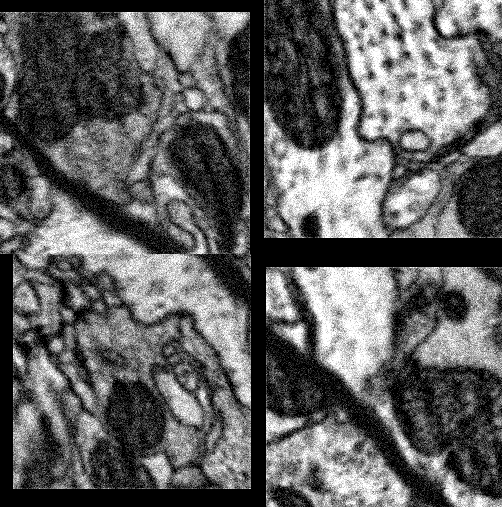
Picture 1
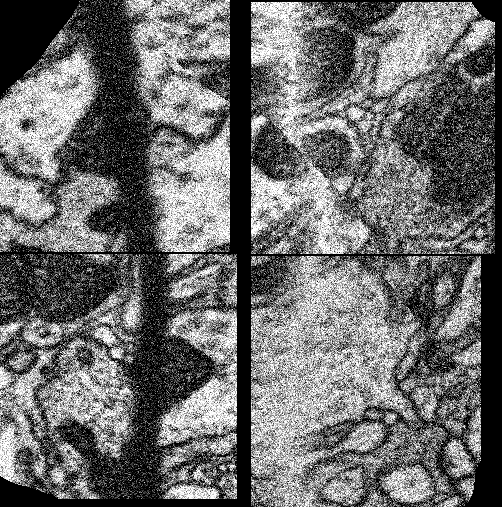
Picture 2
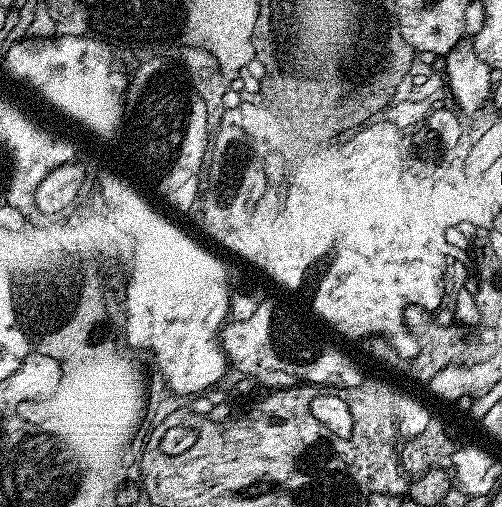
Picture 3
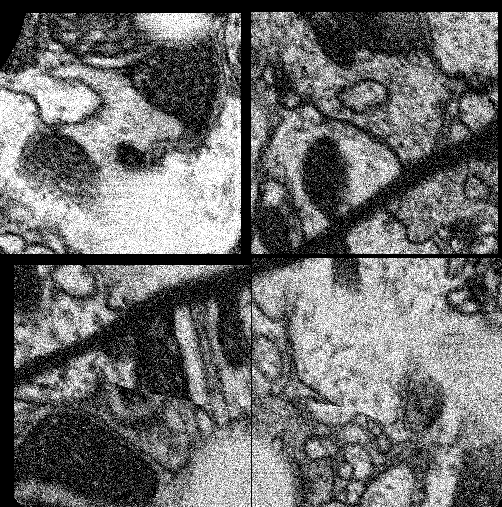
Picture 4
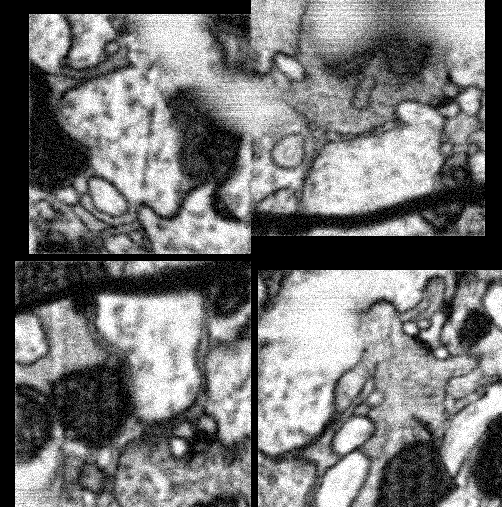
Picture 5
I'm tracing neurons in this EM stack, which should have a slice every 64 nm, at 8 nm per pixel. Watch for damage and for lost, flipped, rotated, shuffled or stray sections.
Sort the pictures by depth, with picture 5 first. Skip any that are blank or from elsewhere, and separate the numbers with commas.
5, 4, 3, 2, 1

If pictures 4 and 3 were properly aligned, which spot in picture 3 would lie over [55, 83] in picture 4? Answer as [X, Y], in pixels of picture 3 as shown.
[23, 399]

